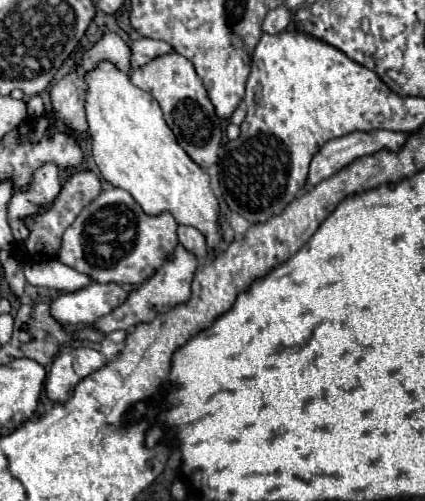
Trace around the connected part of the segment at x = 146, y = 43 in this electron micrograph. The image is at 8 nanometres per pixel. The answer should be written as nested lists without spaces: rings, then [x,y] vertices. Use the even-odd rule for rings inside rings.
[[[141,38],[141,40],[131,42],[131,50],[133,50],[133,56],[131,56],[131,66],[133,68],[145,66],[149,60],[173,52],[173,48],[167,42],[151,40],[151,38]]]

